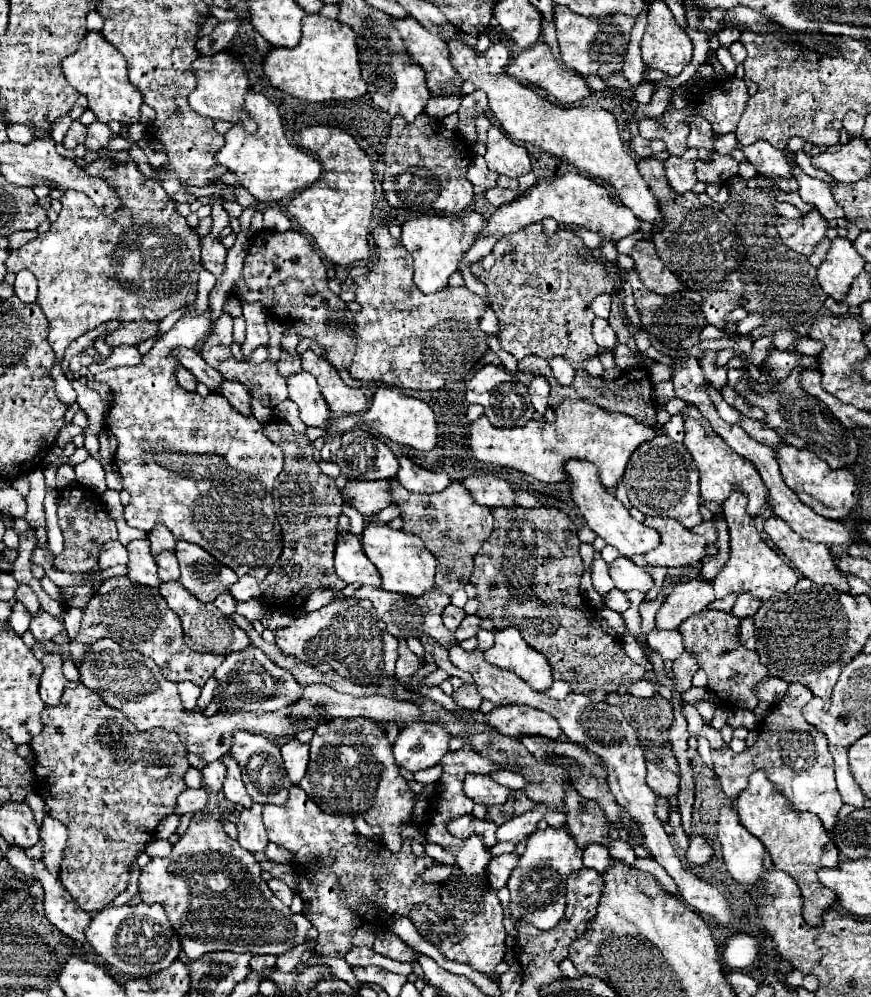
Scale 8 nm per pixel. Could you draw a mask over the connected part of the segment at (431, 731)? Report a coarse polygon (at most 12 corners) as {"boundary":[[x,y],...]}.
{"boundary":[[440,724],[404,726],[392,746],[410,772],[432,768],[450,752]]}

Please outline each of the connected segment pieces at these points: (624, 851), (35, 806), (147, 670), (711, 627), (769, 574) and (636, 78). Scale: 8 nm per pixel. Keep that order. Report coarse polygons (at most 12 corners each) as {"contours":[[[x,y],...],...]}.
{"contours":[[[614,842],[610,856],[630,864],[636,862],[628,842]],[[30,792],[26,804],[34,812],[38,828],[42,826],[42,798]],[[90,644],[80,682],[138,730],[168,728],[206,762],[234,732],[292,736],[276,712],[184,710],[148,656]],[[704,610],[678,630],[726,706],[754,710],[770,674],[740,644],[734,614]],[[746,496],[722,504],[730,558],[714,578],[716,598],[788,592],[798,572],[756,530]],[[646,14],[632,28],[624,60],[624,76],[630,86],[644,82],[640,40],[646,28]]]}

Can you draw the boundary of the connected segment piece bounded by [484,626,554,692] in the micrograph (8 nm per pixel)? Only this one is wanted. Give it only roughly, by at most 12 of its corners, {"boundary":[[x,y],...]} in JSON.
{"boundary":[[514,626],[484,652],[538,692],[554,682],[548,660]]}

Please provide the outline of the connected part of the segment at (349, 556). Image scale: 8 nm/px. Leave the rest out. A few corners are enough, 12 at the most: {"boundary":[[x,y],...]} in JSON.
{"boundary":[[358,536],[336,542],[334,566],[348,584],[380,586]]}

